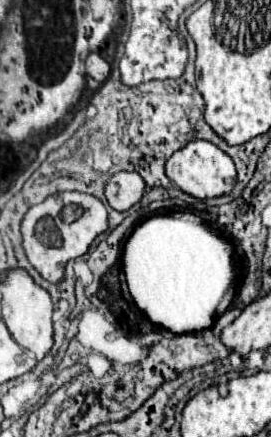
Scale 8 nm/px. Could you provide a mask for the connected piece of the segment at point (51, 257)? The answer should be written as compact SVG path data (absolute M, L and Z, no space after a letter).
M66 191L48 197L46 201L30 207L22 221L22 239L24 251L32 267L50 283L60 283L64 279L64 267L68 259L84 255L90 243L108 229L106 207L100 199L80 193Z

